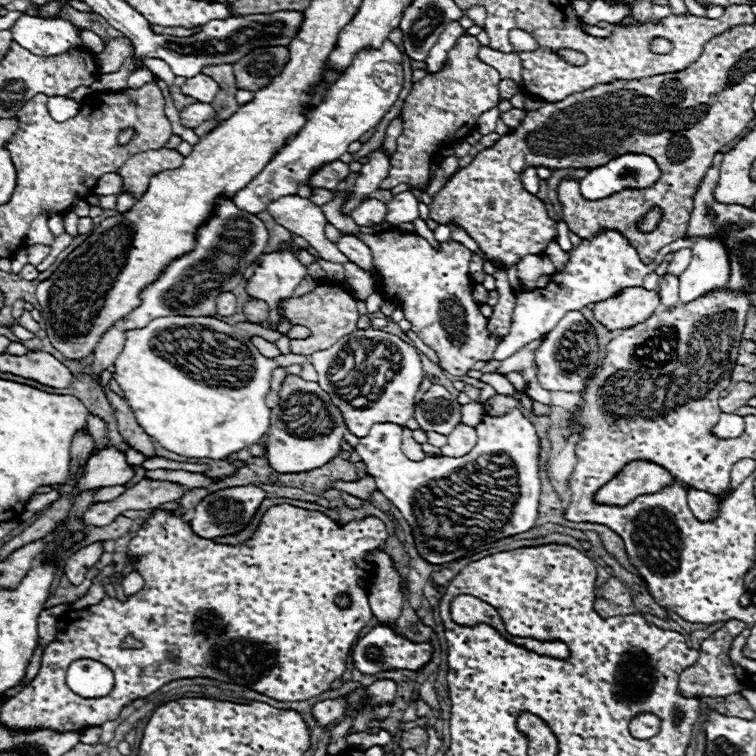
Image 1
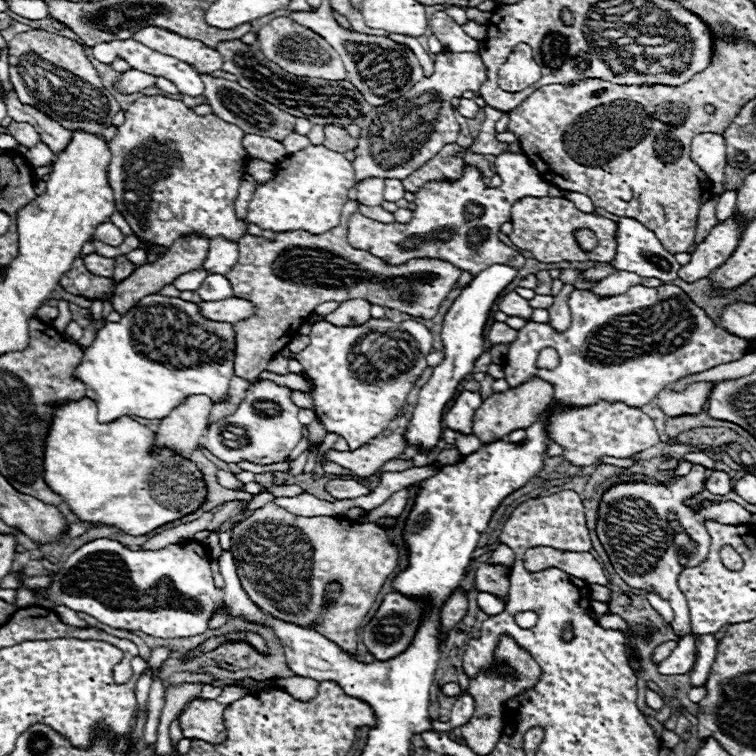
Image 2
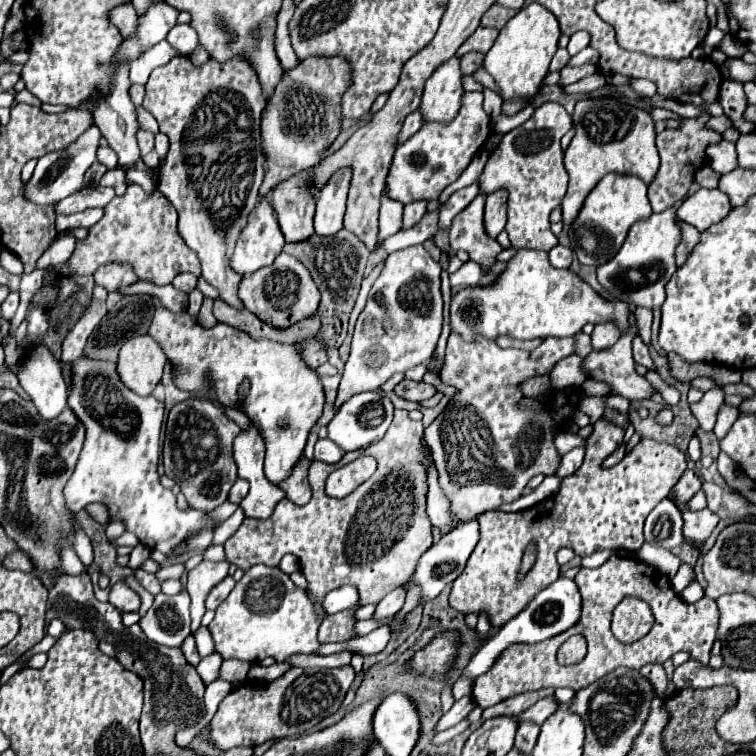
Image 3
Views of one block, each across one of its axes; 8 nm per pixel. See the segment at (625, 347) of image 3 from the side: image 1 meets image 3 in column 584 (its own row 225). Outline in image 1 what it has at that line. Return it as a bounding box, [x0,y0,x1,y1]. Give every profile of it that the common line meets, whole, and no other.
[352,198,386,226]

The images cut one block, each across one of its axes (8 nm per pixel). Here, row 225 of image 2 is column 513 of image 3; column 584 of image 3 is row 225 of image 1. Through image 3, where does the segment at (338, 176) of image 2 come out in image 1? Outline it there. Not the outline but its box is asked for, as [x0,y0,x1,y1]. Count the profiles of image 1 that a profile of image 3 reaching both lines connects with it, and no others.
[268,196,346,264]

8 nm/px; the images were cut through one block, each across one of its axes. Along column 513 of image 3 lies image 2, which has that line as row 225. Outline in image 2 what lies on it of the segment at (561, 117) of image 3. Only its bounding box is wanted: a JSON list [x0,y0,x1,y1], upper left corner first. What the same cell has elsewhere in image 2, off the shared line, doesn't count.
[108,96,248,246]

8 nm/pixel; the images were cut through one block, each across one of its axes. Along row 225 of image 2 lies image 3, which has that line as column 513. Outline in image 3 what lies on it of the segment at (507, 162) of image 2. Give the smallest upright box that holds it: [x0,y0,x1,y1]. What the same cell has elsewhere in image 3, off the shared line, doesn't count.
[426,334,578,524]

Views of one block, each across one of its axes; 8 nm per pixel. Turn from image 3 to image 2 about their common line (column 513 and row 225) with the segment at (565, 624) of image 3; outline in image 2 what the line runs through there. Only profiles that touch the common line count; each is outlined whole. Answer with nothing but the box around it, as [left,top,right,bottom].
[610,218,682,282]

